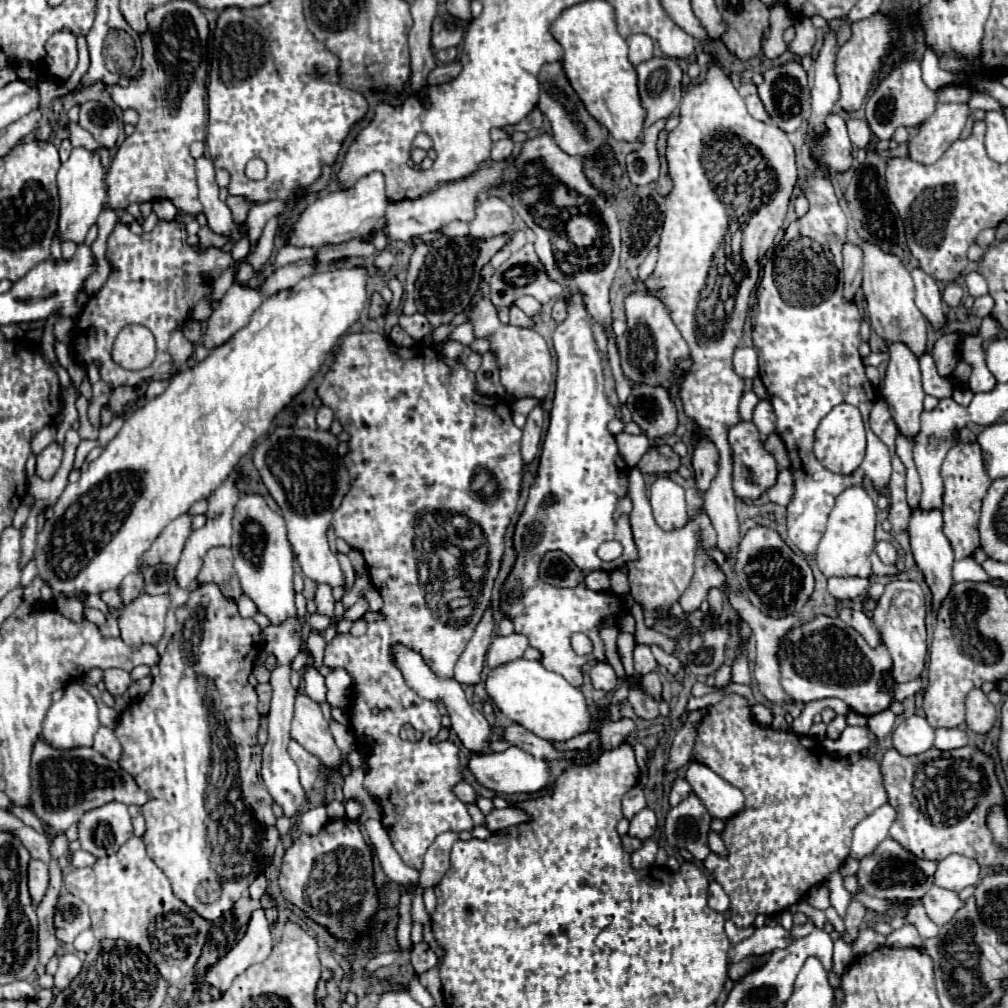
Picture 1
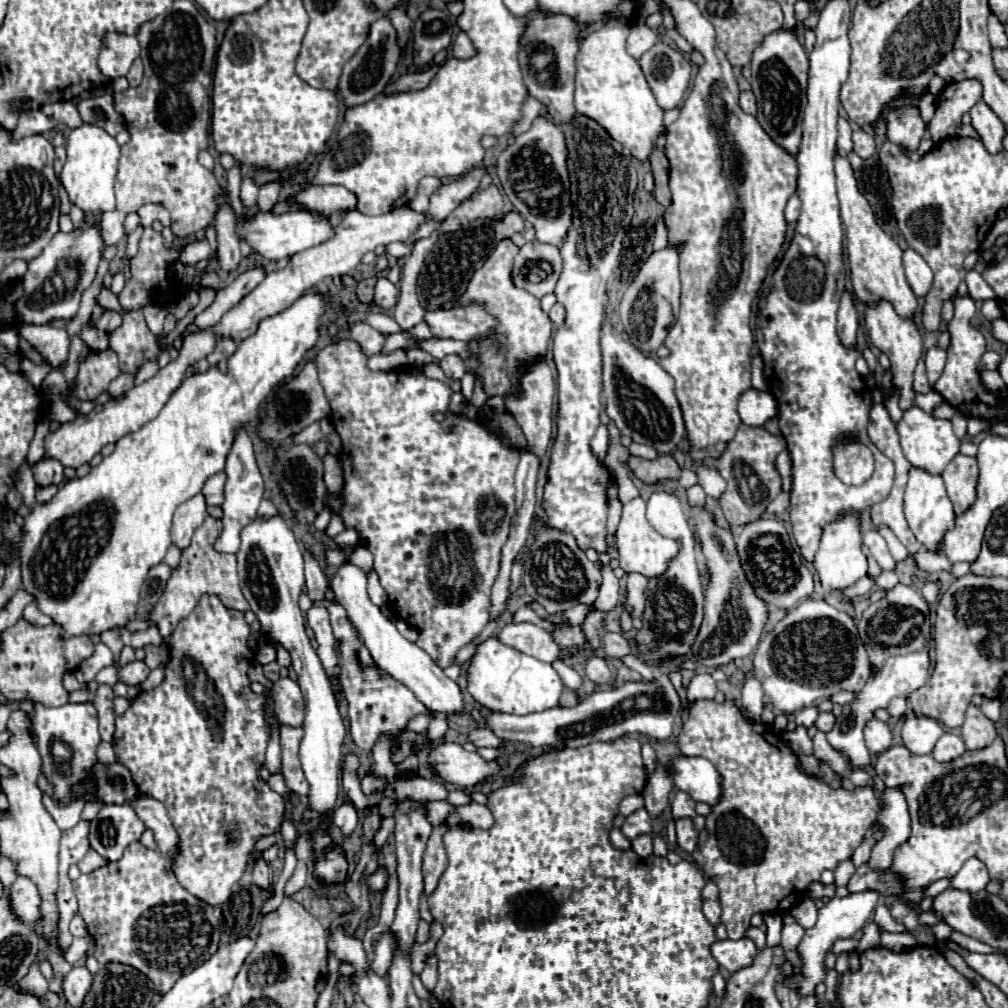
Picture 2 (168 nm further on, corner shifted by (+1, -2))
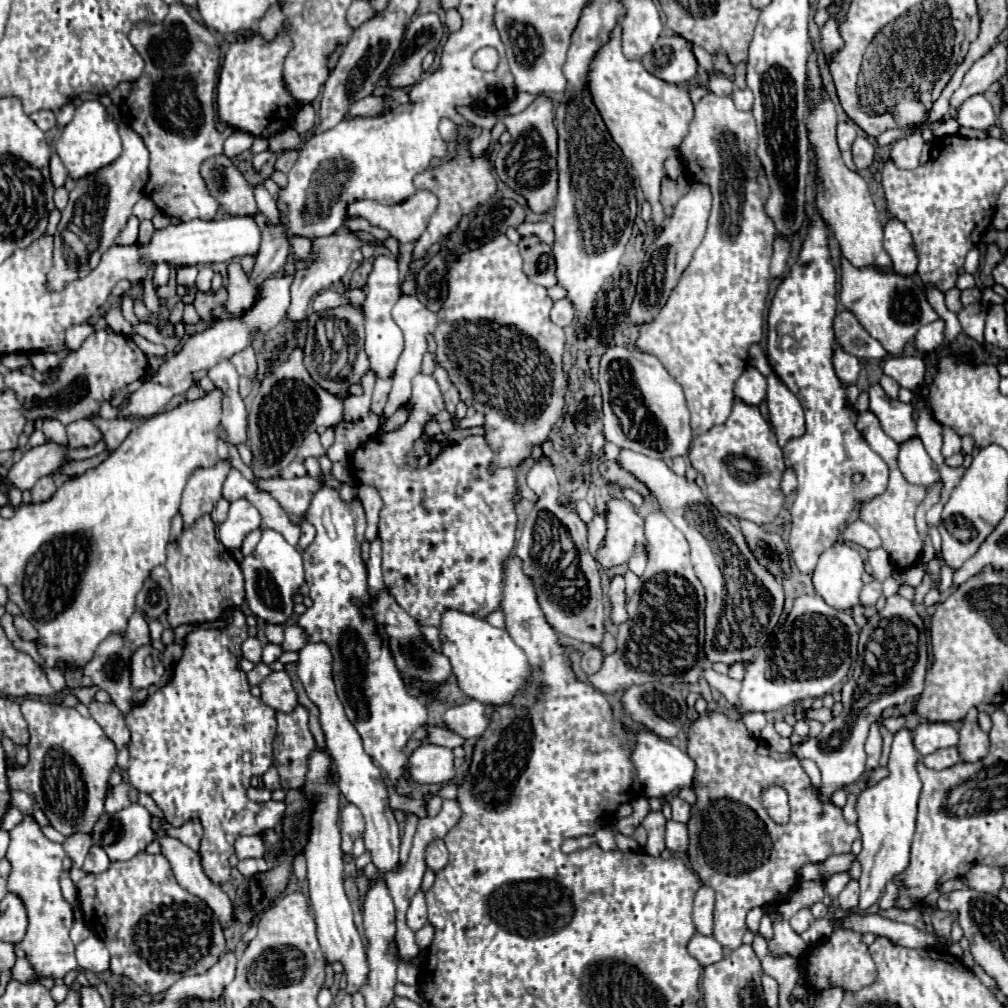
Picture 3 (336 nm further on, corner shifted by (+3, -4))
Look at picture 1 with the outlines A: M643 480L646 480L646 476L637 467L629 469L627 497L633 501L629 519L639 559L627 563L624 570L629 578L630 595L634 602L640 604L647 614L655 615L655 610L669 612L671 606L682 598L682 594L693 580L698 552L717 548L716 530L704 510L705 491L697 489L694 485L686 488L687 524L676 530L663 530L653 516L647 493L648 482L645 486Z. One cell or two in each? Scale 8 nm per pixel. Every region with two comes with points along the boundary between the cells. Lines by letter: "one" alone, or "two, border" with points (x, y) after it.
A: one

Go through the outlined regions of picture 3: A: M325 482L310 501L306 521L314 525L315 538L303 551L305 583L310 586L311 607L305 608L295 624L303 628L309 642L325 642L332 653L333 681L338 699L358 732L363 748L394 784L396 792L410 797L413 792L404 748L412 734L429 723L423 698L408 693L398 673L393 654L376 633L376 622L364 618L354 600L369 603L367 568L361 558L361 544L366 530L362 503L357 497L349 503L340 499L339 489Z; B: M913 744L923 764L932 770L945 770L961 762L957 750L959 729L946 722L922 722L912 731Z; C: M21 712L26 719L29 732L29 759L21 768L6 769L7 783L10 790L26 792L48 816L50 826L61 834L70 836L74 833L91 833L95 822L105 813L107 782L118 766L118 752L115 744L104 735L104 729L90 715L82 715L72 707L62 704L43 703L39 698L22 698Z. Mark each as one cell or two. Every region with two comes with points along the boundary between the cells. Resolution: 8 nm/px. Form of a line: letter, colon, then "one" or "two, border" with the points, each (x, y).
A: one
B: two, border (956, 747), (954, 745), (942, 747), (922, 758)
C: one

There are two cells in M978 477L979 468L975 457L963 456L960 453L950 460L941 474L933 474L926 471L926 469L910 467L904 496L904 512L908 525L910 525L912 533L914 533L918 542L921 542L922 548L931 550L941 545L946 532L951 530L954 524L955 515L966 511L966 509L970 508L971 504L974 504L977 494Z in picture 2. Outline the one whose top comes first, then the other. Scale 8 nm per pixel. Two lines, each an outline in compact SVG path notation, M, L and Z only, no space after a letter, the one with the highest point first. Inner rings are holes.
M958 453L941 472L946 493L952 501L955 515L966 511L975 502L979 468L975 457Z
M910 467L904 496L904 512L908 525L918 542L921 542L922 548L931 550L943 543L946 532L951 530L954 524L955 512L941 474Z

